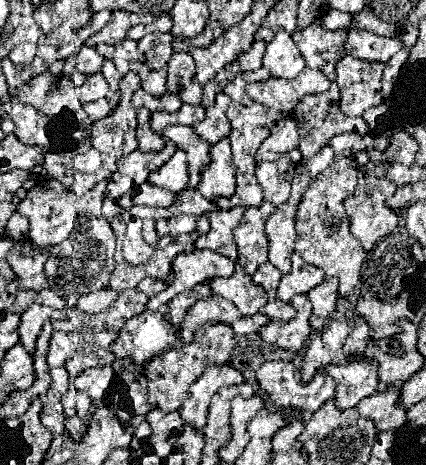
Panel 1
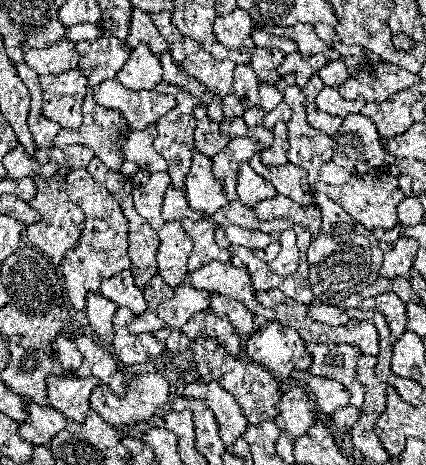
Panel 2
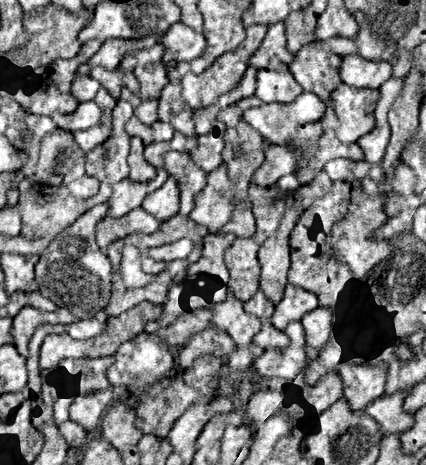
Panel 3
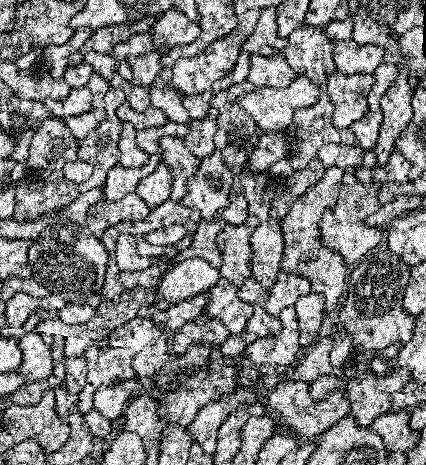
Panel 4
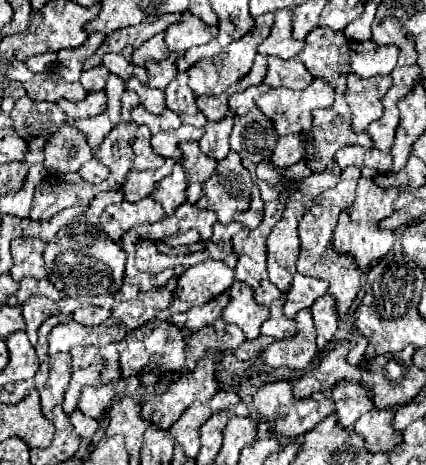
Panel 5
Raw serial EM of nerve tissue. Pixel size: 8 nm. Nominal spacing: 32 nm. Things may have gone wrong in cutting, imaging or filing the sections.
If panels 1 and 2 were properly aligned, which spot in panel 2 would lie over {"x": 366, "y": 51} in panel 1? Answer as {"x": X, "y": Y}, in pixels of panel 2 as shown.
{"x": 58, "y": 63}

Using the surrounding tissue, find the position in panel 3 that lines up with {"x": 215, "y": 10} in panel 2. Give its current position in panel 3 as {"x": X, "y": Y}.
{"x": 202, "y": 23}

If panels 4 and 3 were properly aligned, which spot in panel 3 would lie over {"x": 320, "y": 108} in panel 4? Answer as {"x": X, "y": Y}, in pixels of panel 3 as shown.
{"x": 328, "y": 123}

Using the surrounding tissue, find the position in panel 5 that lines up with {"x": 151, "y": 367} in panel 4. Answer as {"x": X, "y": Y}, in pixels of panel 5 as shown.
{"x": 135, "y": 365}

